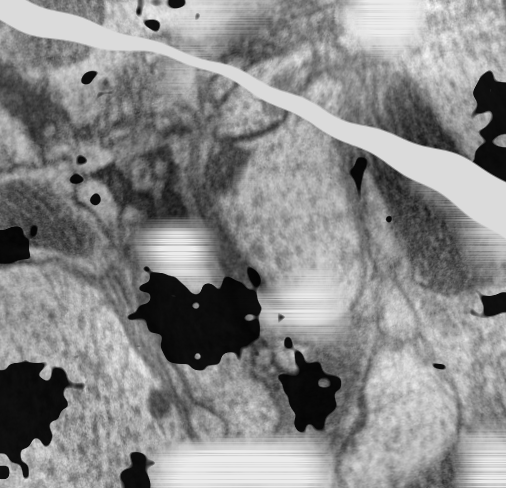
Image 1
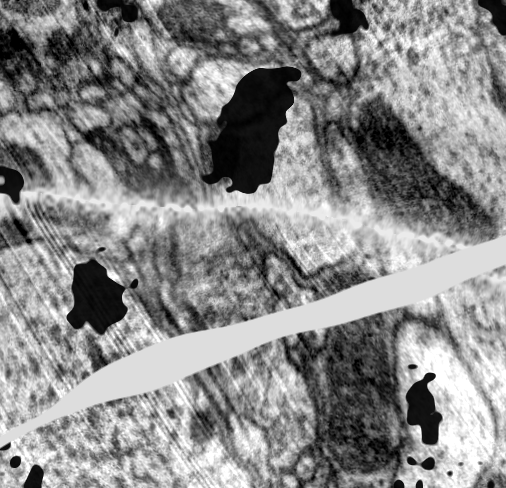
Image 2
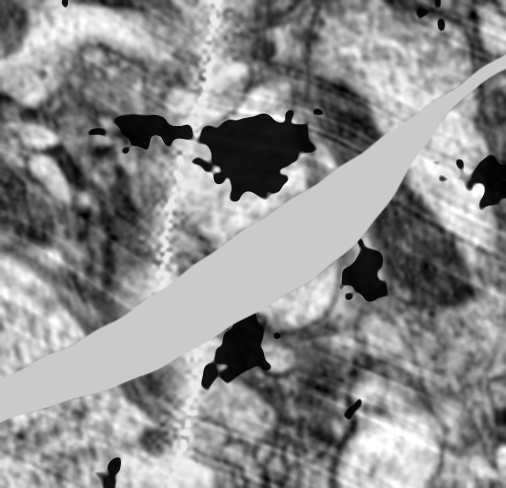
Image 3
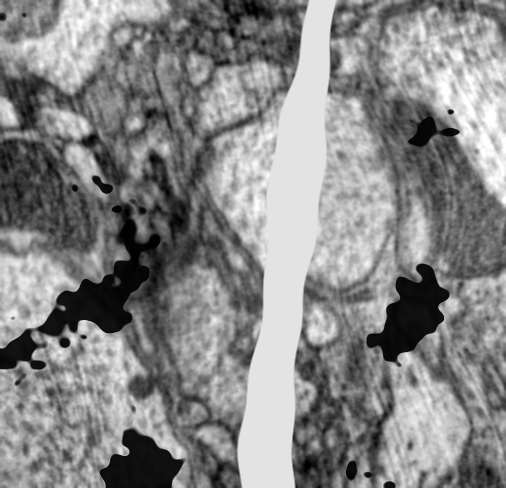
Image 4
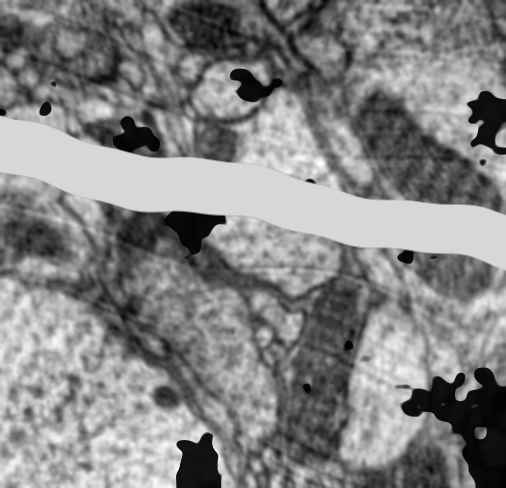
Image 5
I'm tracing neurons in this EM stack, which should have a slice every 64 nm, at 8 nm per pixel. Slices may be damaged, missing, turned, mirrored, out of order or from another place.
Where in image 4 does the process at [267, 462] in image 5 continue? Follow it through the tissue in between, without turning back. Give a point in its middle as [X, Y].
[305, 431]

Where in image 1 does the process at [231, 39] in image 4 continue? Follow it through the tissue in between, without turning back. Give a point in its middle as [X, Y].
[281, 36]

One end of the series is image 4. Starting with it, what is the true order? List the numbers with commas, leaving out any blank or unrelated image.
4, 3, 1, 2, 5

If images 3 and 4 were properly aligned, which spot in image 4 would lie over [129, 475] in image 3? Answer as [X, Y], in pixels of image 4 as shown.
[117, 416]

